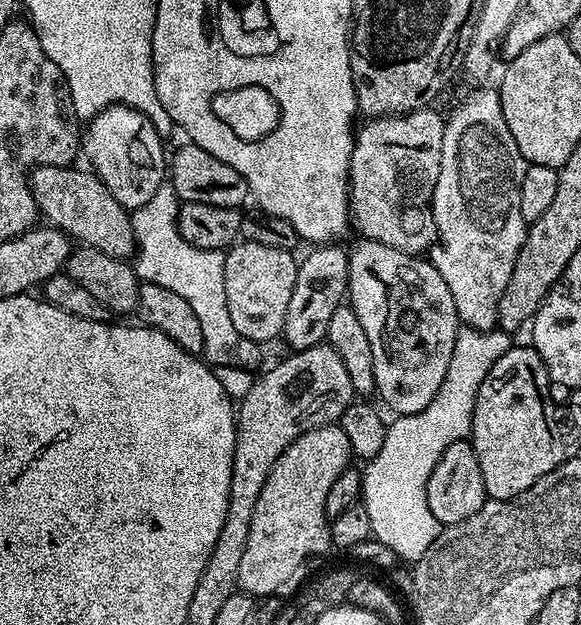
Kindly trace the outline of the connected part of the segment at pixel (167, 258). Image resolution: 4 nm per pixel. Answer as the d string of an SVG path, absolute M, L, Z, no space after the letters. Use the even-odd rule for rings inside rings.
M178 230L174 233L140 233L137 246L138 252L134 257L136 276L141 282L158 283L158 287L175 291L190 303L194 315L198 315L198 323L202 323L204 353L210 358L211 364L259 370L260 360L264 357L260 350L263 349L261 342L241 335L234 328L230 310L226 308L224 253L218 249L194 247L194 243L186 243L186 239L182 239Z

